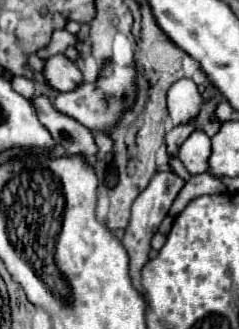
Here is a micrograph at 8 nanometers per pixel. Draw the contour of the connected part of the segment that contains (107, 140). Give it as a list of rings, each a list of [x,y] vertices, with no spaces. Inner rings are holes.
[[[95,132],[95,142],[99,146],[99,156],[103,158],[107,152],[111,152],[111,136],[107,132]]]

